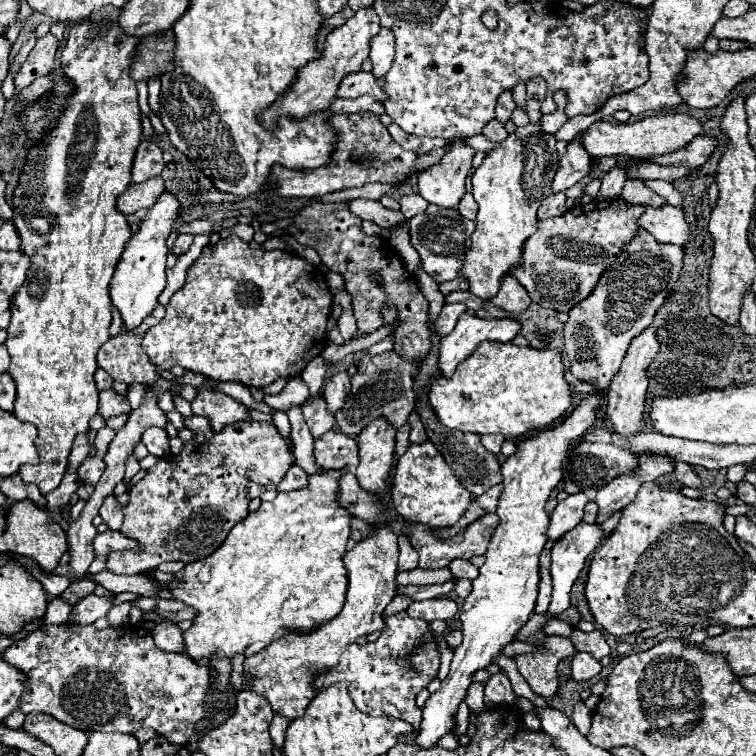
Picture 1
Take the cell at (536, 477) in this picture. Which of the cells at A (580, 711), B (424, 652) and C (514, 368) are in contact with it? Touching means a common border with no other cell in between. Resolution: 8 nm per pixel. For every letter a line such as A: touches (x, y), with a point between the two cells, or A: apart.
A: apart
B: touches (420, 723)
C: touches (536, 433)

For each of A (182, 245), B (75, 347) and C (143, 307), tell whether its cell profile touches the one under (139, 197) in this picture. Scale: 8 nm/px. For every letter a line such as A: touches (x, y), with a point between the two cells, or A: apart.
A: apart
B: touches (116, 201)
C: touches (157, 200)

